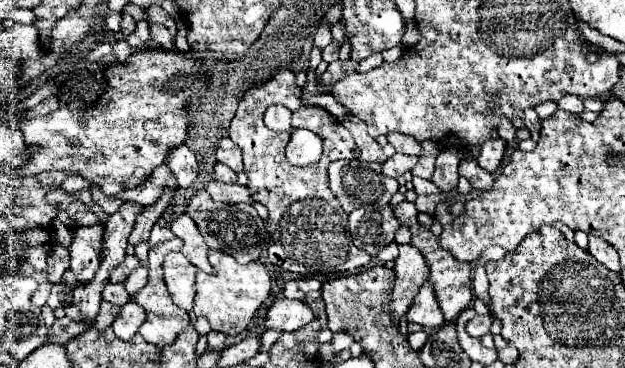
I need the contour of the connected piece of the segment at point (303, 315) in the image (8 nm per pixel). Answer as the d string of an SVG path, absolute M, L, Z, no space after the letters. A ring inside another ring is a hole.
M277 299L265 315L265 329L277 329L277 331L297 331L309 321L313 321L315 315L303 301L291 301L291 299Z

